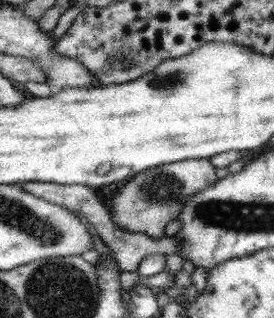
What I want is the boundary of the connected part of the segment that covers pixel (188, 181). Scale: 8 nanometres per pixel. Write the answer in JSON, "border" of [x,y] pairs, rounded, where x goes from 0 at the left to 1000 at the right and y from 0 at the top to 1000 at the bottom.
{"border":[[[752,500],[715,506],[650,506],[628,519],[569,519],[562,531],[526,531],[518,544],[482,550],[460,575],[431,582],[423,607],[401,626],[401,682],[460,733],[533,733],[555,752],[599,745],[599,714],[650,689],[679,632],[730,607],[737,594],[781,582],[788,550]]]}

